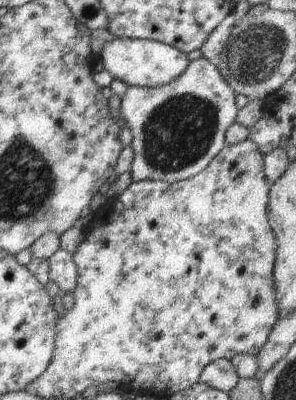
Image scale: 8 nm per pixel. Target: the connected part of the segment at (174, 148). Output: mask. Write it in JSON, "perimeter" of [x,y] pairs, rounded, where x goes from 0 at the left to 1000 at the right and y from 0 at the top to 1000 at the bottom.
{"perimeter":[[[693,143],[645,153],[588,200],[527,218],[453,218],[436,213],[409,248],[405,290],[446,330],[453,395],[429,453],[605,455],[699,420],[764,360],[760,328],[797,305],[804,265],[797,230],[760,205],[723,158]]]}

